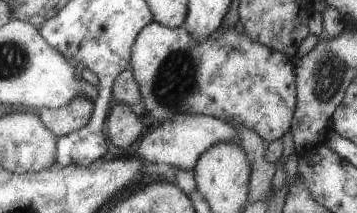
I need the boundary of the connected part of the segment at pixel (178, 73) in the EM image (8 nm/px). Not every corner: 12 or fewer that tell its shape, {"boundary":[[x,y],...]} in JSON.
{"boundary":[[154,21],[129,67],[148,115],[290,131],[294,63],[236,25]]}

